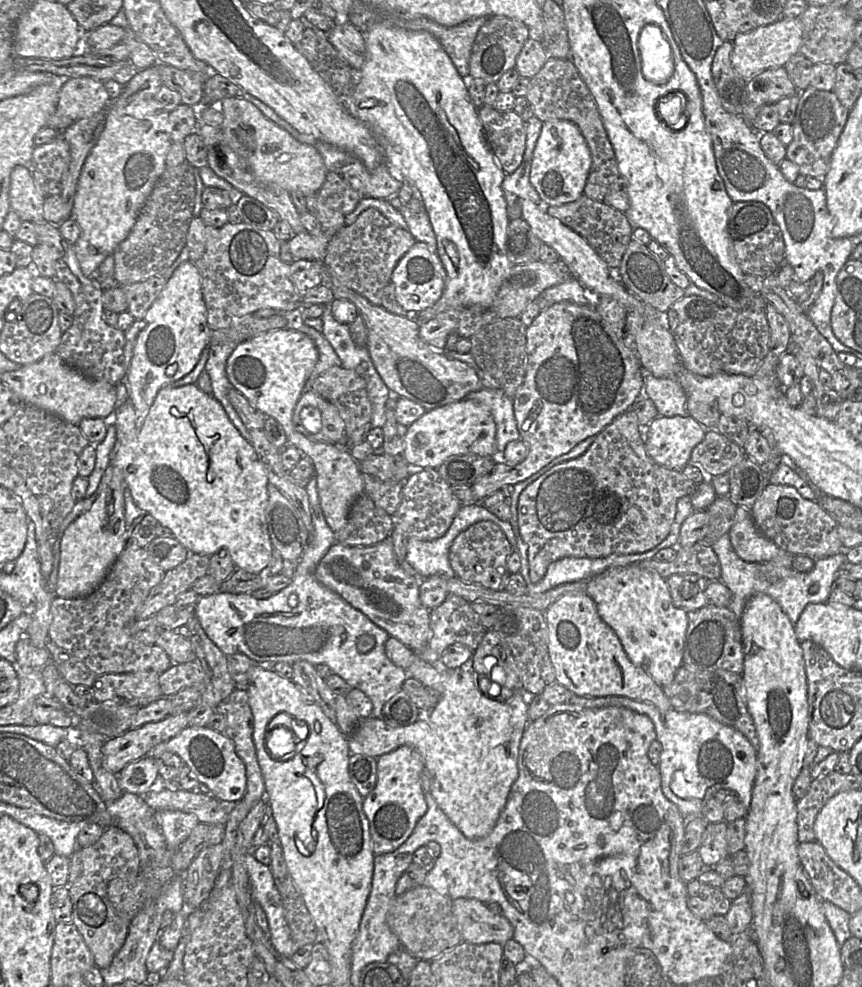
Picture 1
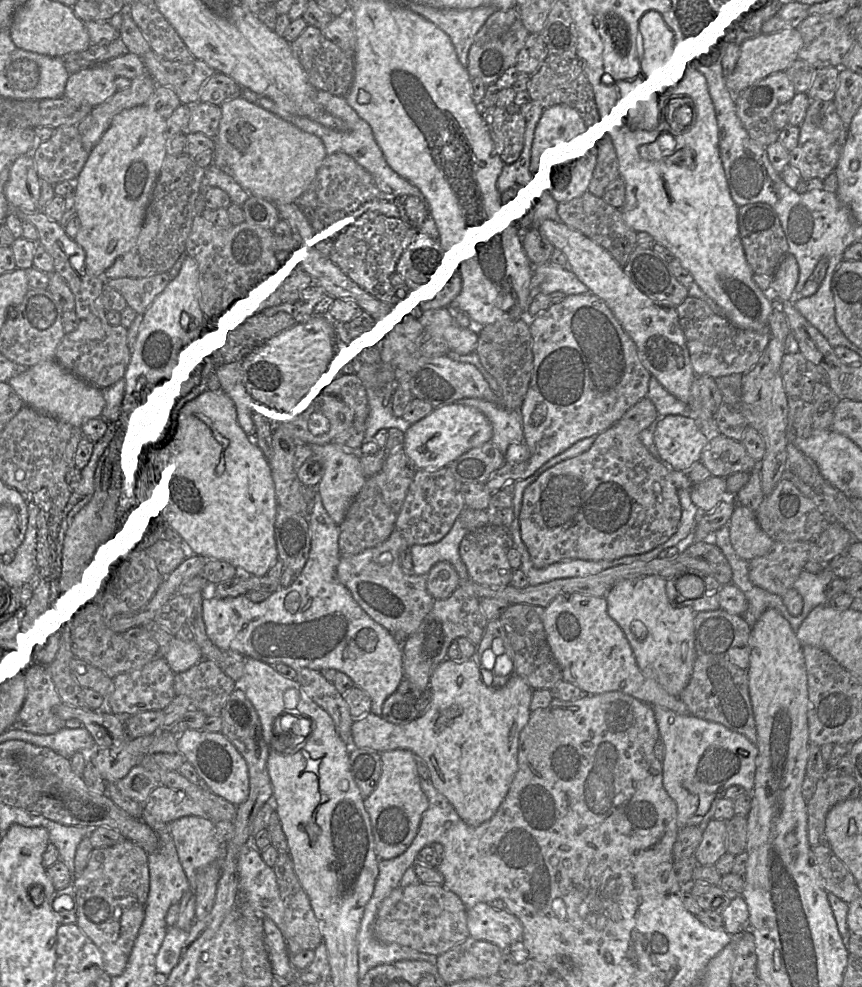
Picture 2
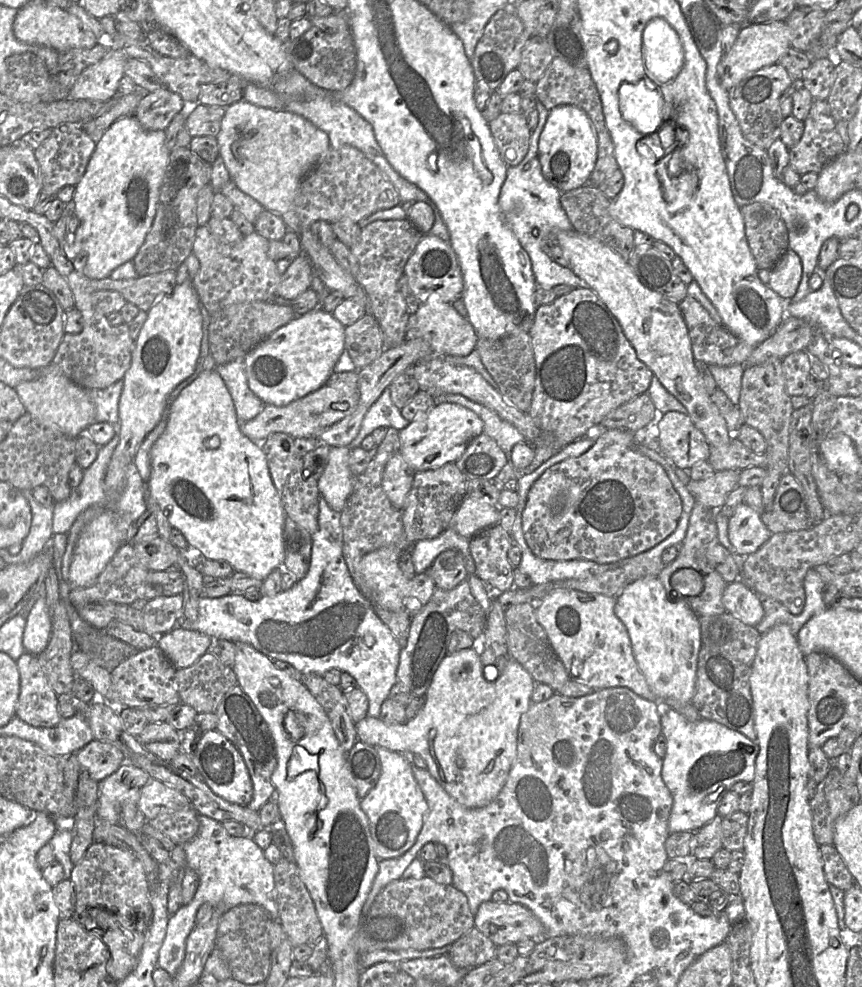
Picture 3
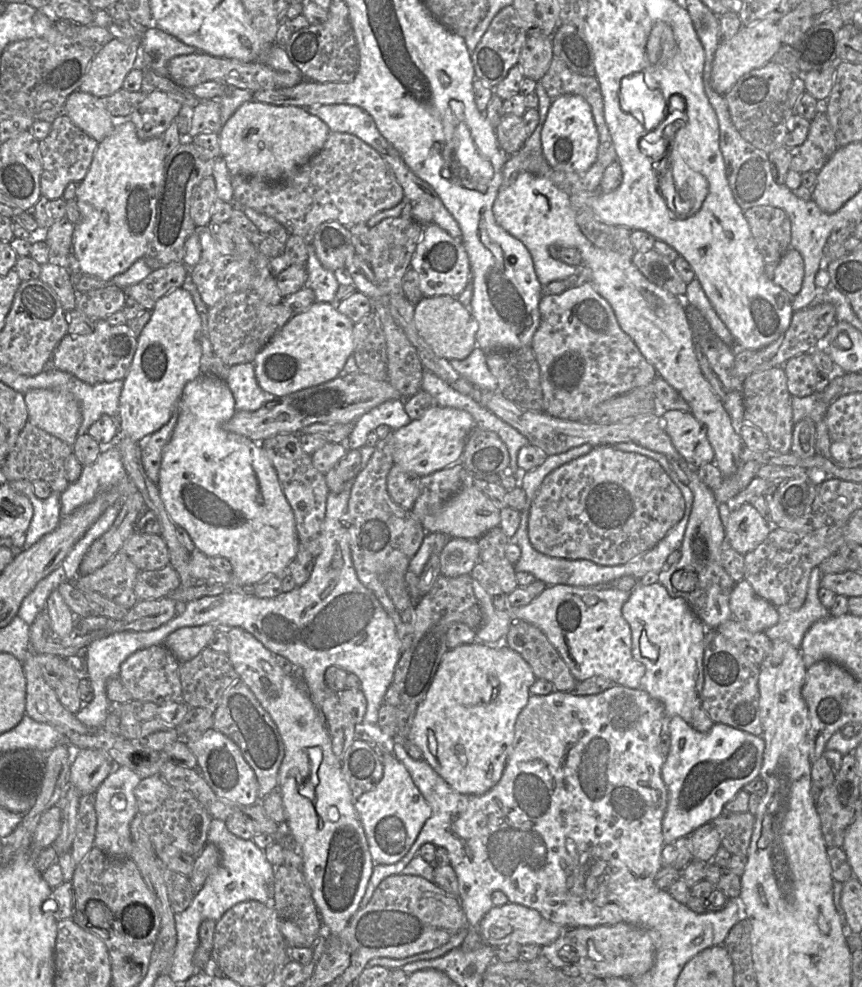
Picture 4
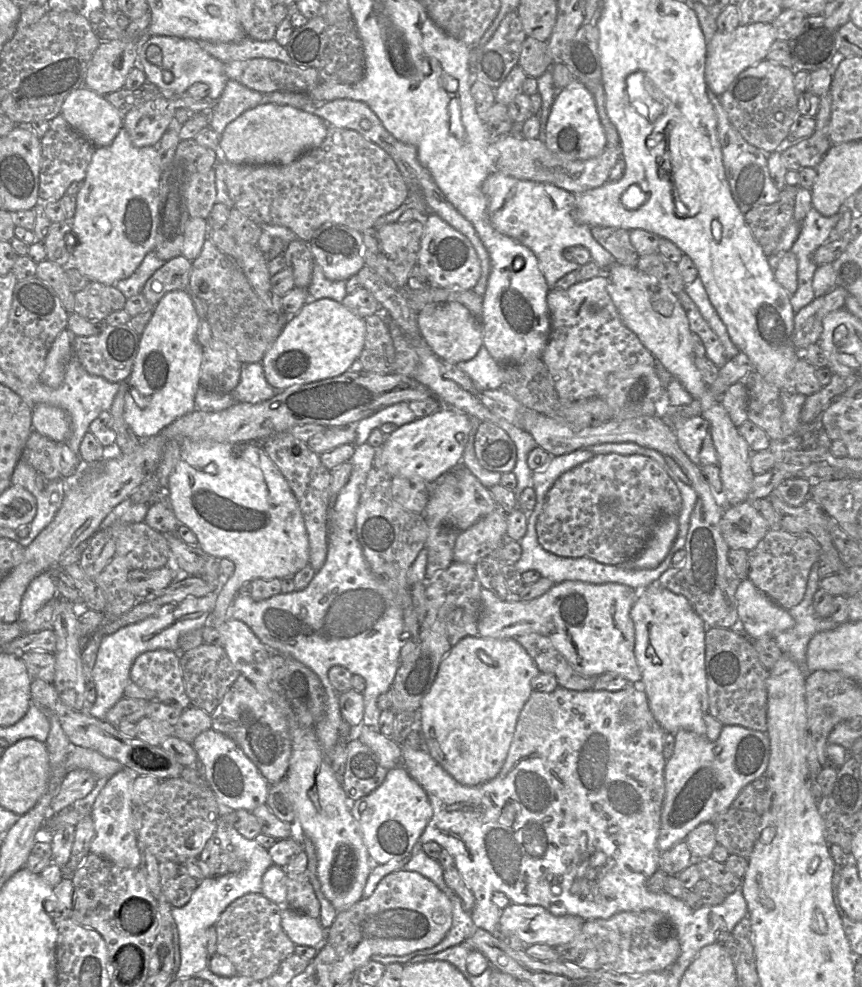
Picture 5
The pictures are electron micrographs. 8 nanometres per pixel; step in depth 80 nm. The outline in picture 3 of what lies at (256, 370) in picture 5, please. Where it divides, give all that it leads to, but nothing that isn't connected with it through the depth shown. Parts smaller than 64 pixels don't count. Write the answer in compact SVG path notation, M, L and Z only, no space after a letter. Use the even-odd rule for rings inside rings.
M243 359L217 365L215 369L232 397L239 422L249 421L257 416L265 404L248 386Z

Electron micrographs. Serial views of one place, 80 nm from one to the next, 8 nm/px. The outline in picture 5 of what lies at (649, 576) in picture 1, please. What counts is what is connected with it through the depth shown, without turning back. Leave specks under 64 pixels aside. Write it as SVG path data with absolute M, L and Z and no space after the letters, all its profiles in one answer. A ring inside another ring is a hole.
M663 586L647 587L643 589L643 591L639 594L636 602L633 604L630 615L635 628L634 654L642 675L639 687L641 687L641 689L647 696L648 704L655 720L667 733L675 735L679 730L687 730L698 736L704 737L707 728L703 717L706 713L708 713L708 694L705 670L705 634L707 631L707 626L705 622L696 613L686 597L684 597L683 595L674 594Z

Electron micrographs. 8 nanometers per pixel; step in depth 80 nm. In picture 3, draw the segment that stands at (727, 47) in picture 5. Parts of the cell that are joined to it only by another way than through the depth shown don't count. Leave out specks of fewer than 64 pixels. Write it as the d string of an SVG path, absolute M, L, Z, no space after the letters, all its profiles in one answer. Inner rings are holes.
M785 21L743 25L732 48L719 63L718 76L722 87L729 91L750 73L777 63L791 47L790 40L790 29Z

